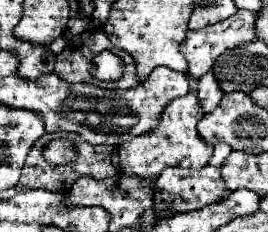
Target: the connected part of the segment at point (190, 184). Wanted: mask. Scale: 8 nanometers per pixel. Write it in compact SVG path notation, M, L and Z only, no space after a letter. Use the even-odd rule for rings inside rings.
M206 165L202 169L166 167L156 179L156 199L168 201L176 211L192 211L206 207L222 197L224 183L220 167Z

